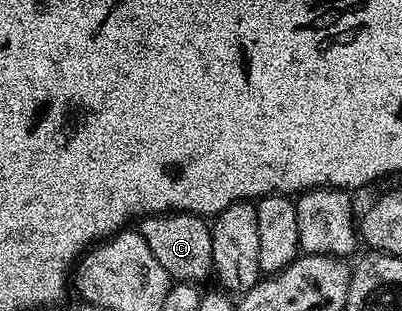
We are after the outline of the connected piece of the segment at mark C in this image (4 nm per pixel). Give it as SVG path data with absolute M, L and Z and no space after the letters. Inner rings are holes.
M168 211L145 217L136 231L148 242L148 250L156 254L156 262L168 270L171 281L201 285L202 280L211 279L214 270L210 229L211 225L197 212Z

